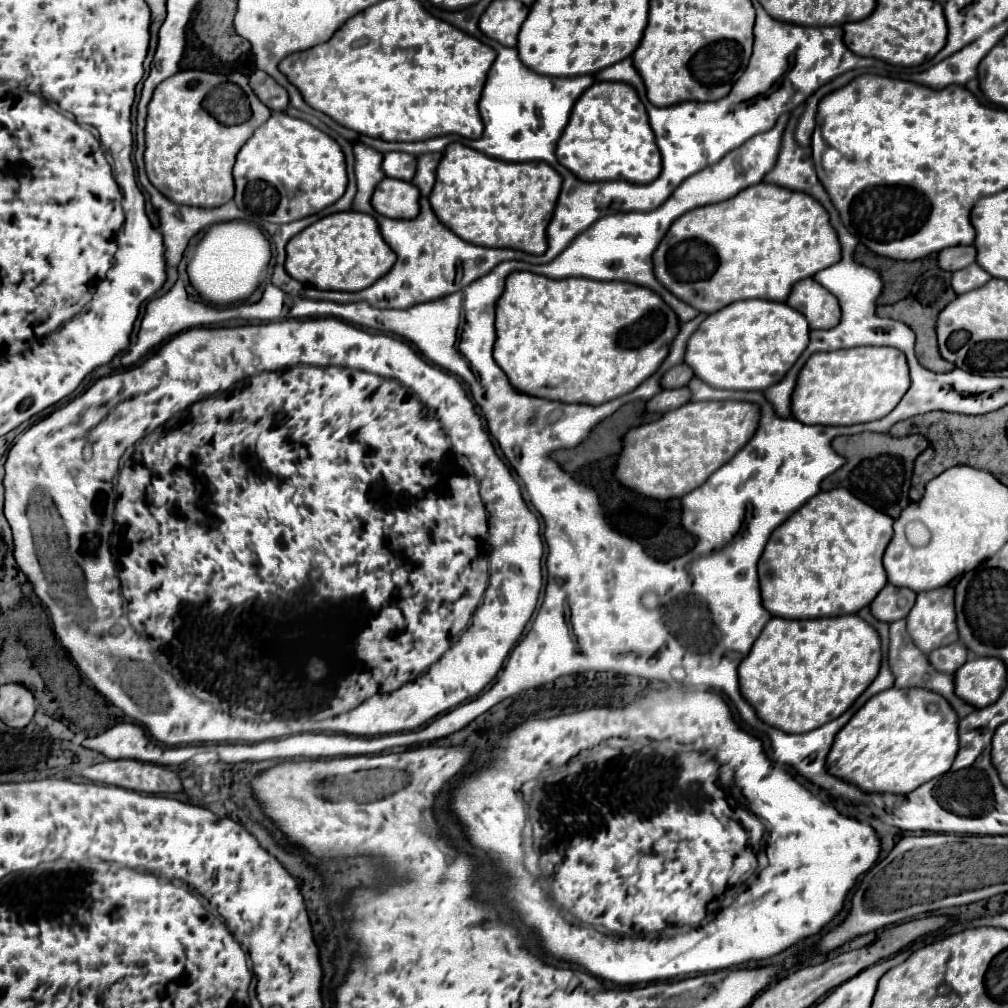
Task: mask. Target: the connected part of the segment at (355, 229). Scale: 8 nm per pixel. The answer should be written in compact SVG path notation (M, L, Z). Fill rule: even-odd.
M341 211L327 215L305 227L287 243L285 271L315 289L361 291L381 279L395 263L397 255L381 237L377 221L359 211Z

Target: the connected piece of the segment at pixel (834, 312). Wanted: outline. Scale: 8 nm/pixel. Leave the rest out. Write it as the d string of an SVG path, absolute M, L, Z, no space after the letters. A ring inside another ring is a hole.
M811 277L799 281L793 287L787 303L807 317L811 329L831 329L841 319L841 307L837 297L823 289Z

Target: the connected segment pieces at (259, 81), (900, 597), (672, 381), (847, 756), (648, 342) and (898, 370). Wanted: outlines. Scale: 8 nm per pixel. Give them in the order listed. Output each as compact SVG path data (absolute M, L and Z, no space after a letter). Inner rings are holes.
M255 71L249 77L249 83L251 83L253 91L259 95L259 99L271 111L285 111L289 107L289 95L287 95L287 91L279 83L275 83L275 79L271 79L271 75L267 75L263 71Z
M885 585L881 593L873 599L871 603L871 613L875 619L893 623L899 619L905 619L911 607L915 605L917 593L911 589L895 587L895 585Z
M681 363L681 365L675 365L673 369L669 369L663 379L661 379L661 385L663 389L675 389L675 387L685 387L689 385L691 377L695 373L691 371L691 367L687 367L687 363Z
M891 687L887 691L871 697L839 731L831 753L827 755L827 771L835 777L841 777L865 791L873 793L911 793L919 785L939 777L951 769L959 749L959 717L955 709L943 699L943 695L935 695L935 691L923 691L921 687L911 687L907 693L903 689Z
M515 271L507 277L505 291L497 301L495 329L497 329L497 341L495 341L495 349L493 349L493 359L505 371L505 375L509 377L511 385L517 391L531 393L531 395L543 397L543 399L557 399L557 401L563 401L563 403L601 405L601 403L611 401L615 397L627 395L629 391L639 387L645 379L649 379L661 367L663 359L669 355L675 333L679 333L679 317L655 291L651 291L647 287L639 287L635 283L627 283L627 281L591 281L591 279L579 279L579 277L569 277L569 279L555 281L555 279L535 275L535 273L529 273L529 271Z
M855 347L839 349L833 353L815 353L809 357L799 373L797 387L793 391L791 409L793 417L807 425L855 425L885 417L911 385L907 357L893 347Z

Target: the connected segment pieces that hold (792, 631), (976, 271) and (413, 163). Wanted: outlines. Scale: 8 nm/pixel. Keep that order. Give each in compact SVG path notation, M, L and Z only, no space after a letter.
M859 615L797 621L773 617L739 665L741 693L765 723L785 733L807 733L855 703L875 681L881 657L879 633Z
M973 263L973 265L969 265L965 269L959 269L959 271L953 273L951 285L953 285L955 293L961 295L961 293L973 291L973 289L985 285L989 279L991 279L991 275L983 267L979 267L977 263Z
M385 153L383 171L387 177L413 181L417 173L417 157L409 153Z

